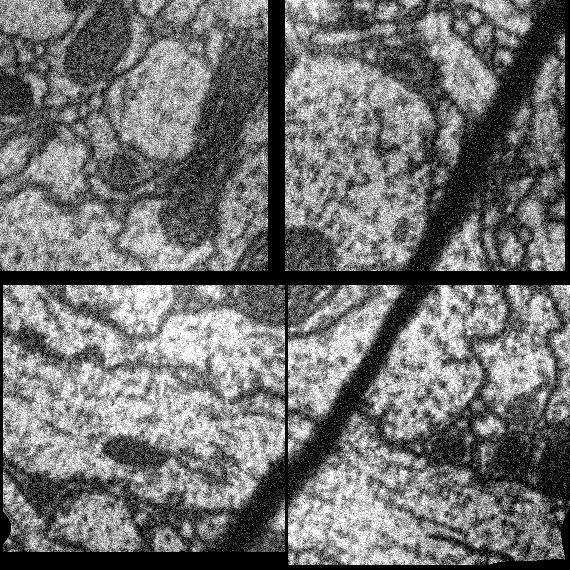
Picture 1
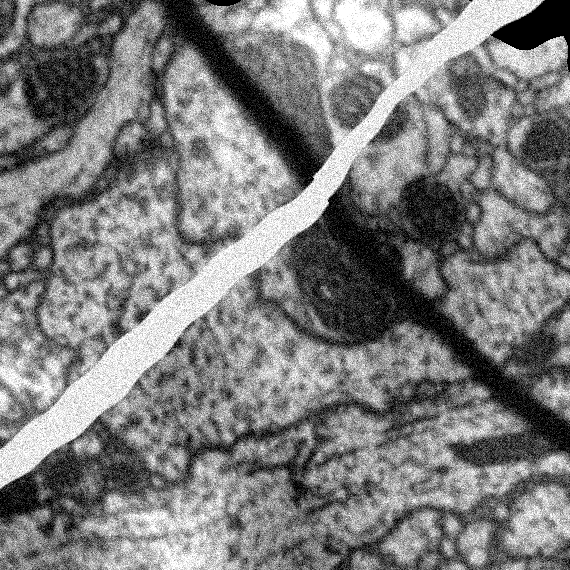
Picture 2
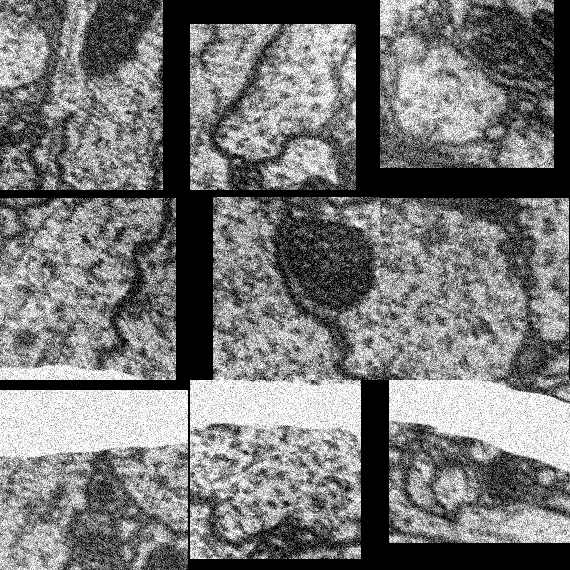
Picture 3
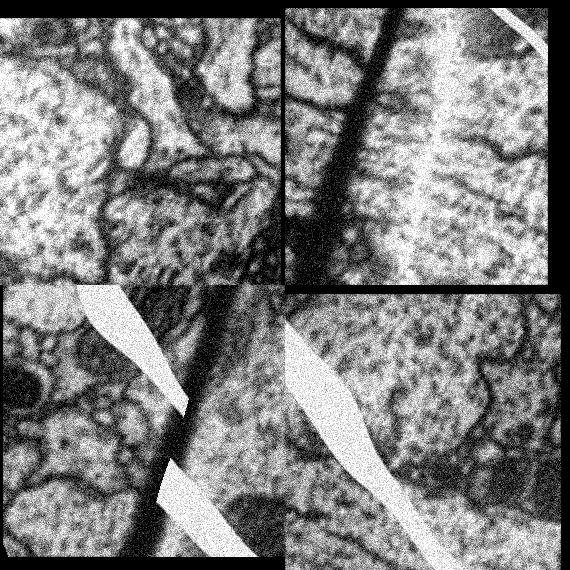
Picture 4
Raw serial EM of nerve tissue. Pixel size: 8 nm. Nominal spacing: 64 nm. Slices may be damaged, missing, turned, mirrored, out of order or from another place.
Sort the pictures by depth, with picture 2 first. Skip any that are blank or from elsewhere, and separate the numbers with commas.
2, 1, 4, 3

